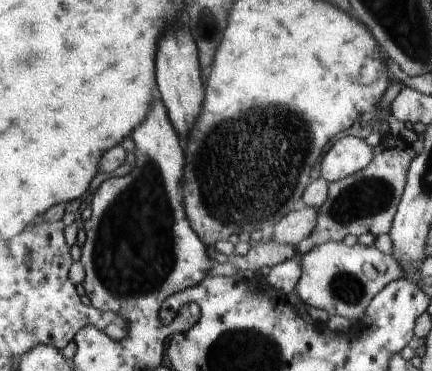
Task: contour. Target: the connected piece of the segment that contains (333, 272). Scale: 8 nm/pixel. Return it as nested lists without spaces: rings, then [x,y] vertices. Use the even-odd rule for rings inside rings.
[[[325,242],[315,245],[314,248],[301,255],[301,276],[294,288],[294,297],[300,299],[305,305],[325,310],[330,316],[347,318],[351,324],[359,324],[365,317],[367,306],[371,299],[390,282],[403,279],[403,272],[399,270],[397,260],[393,255],[385,255],[373,246],[357,243],[355,246],[346,246],[343,242]]]

